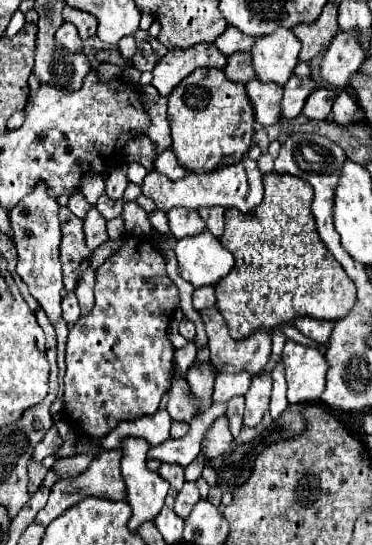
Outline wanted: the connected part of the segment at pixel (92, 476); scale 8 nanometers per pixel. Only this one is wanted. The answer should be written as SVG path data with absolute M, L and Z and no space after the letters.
M111 449L111 451L103 451L99 457L93 459L93 463L89 465L87 471L83 471L79 477L75 479L59 479L53 489L51 489L51 495L49 495L49 501L47 505L37 513L35 517L35 523L41 523L41 525L49 525L55 517L59 517L63 511L67 511L69 507L77 505L81 499L85 497L107 497L107 499L113 499L113 501L127 501L127 487L125 487L125 481L123 481L123 473L119 469L119 461L121 461L121 455L123 451L121 449Z

